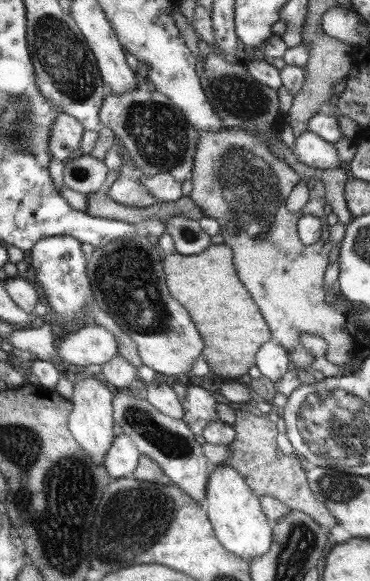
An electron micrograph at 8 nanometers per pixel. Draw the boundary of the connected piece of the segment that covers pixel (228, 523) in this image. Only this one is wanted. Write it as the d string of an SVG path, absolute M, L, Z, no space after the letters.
M221 466L210 471L204 507L215 528L216 537L229 552L247 561L269 552L269 546L273 543L273 524L264 513L260 496L248 486L244 476L237 470Z

